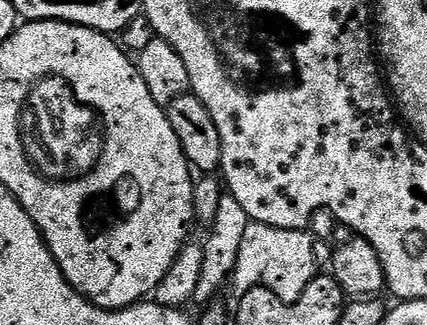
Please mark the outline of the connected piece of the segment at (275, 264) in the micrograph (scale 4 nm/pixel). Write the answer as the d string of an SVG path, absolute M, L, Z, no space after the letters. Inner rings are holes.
M249 221L242 242L234 272L234 294L241 295L250 288L264 286L274 292L285 303L296 303L303 295L308 282L318 274L313 237L304 230L282 230L264 223Z

